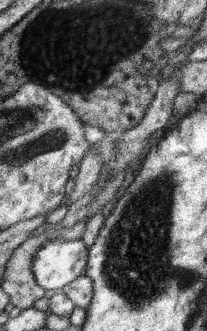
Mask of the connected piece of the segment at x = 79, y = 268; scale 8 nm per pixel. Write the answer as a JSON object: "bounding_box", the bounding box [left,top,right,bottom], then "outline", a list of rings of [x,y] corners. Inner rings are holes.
{"bounding_box":[32,238,89,291],"outline":[[[54,238],[44,242],[34,254],[32,273],[45,291],[61,291],[85,274],[89,248],[81,239]]]}

